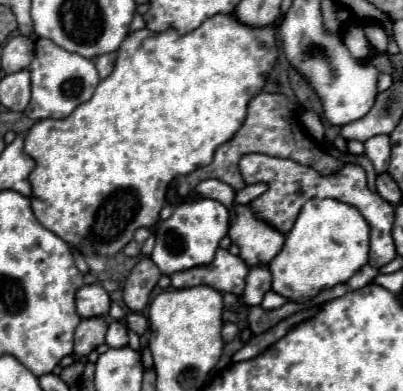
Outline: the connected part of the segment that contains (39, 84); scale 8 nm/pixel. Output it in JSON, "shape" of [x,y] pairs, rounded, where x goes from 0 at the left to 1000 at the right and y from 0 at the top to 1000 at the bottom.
{"shape":[[[119,97],[89,102],[89,138],[69,169],[77,205],[77,256],[60,292],[79,307],[112,302],[156,304],[179,292],[184,276],[218,261],[248,210],[243,179],[228,153],[199,138],[169,138],[159,123],[139,118]]]}

